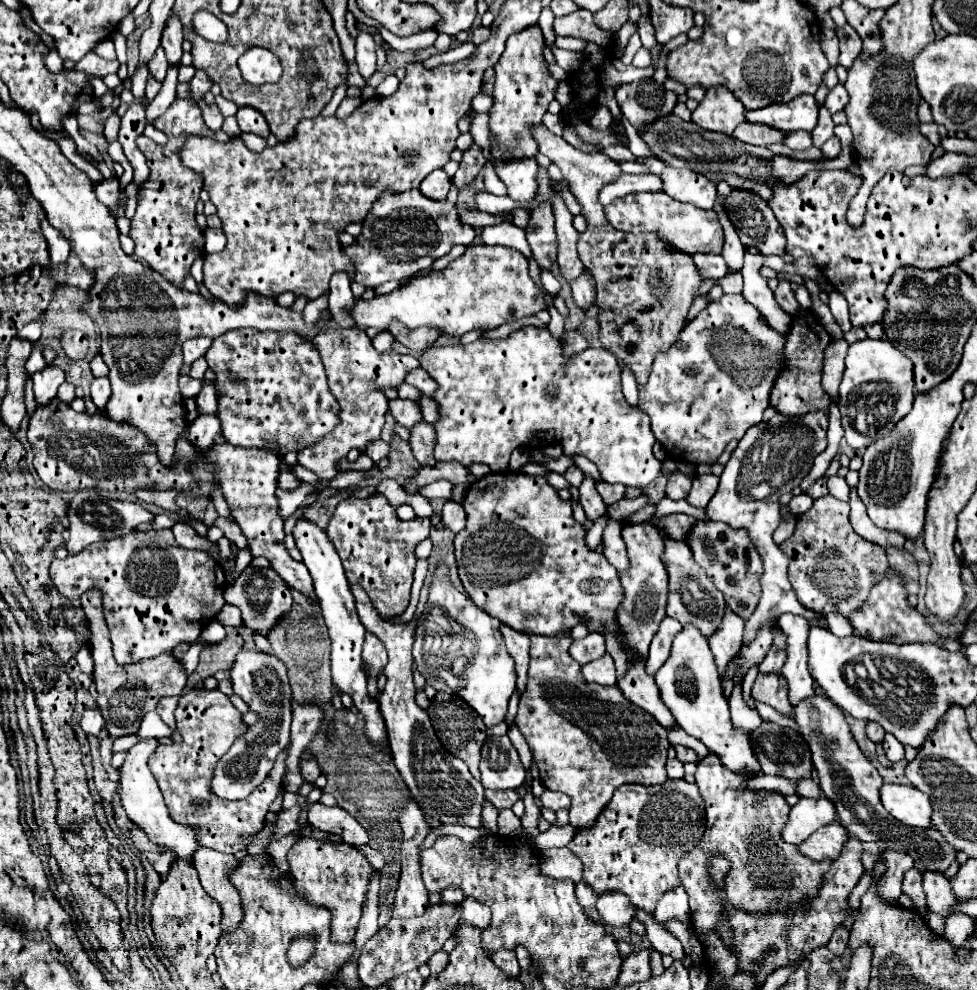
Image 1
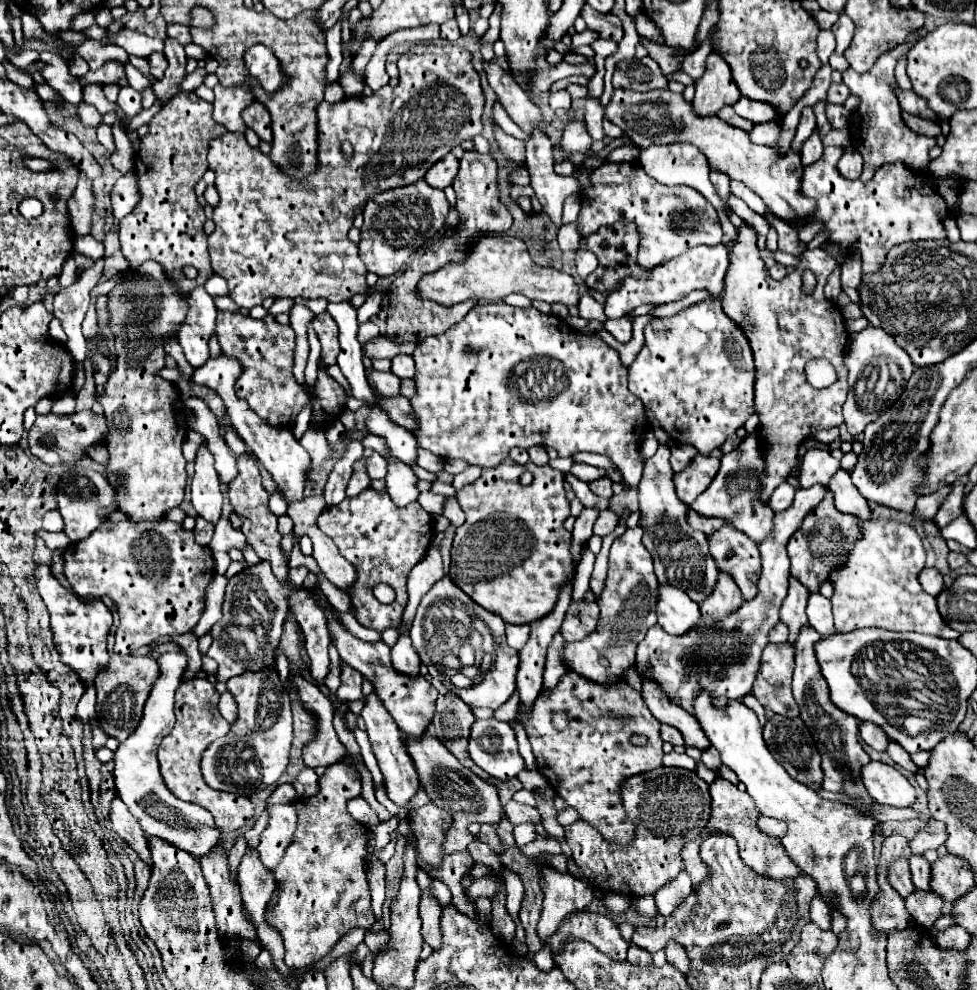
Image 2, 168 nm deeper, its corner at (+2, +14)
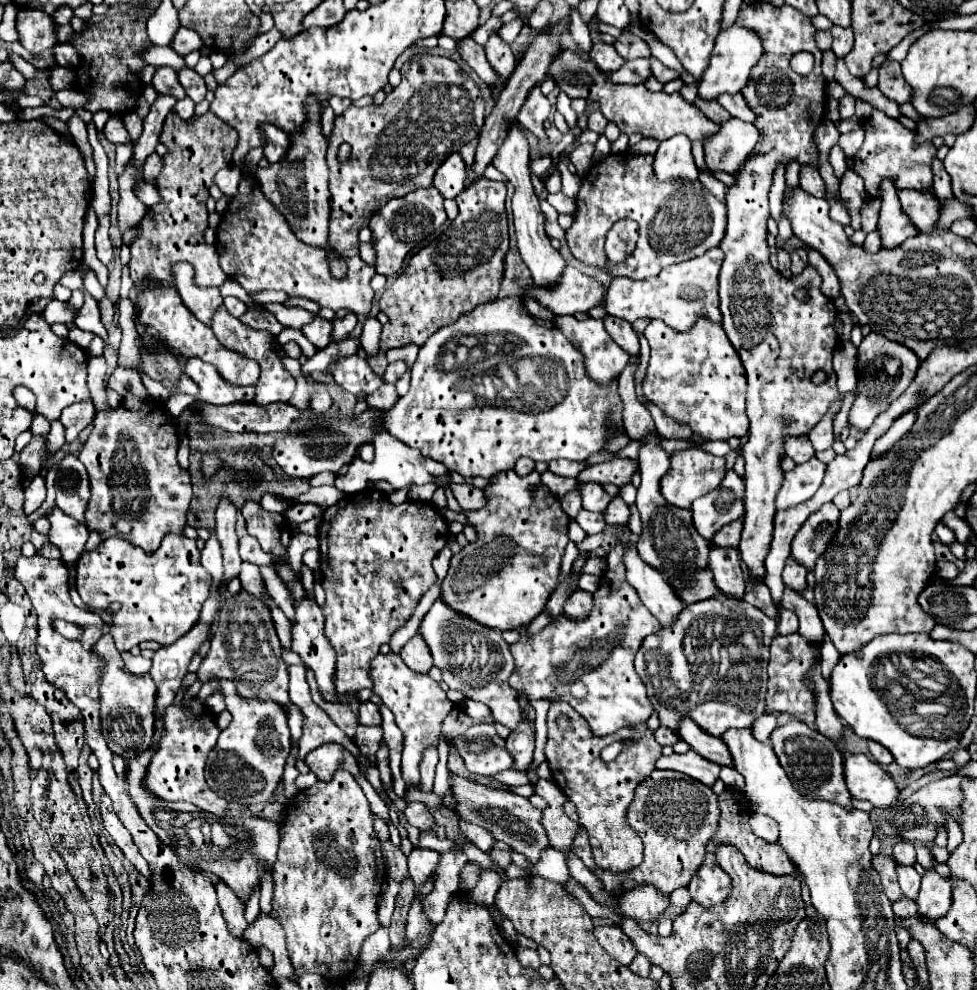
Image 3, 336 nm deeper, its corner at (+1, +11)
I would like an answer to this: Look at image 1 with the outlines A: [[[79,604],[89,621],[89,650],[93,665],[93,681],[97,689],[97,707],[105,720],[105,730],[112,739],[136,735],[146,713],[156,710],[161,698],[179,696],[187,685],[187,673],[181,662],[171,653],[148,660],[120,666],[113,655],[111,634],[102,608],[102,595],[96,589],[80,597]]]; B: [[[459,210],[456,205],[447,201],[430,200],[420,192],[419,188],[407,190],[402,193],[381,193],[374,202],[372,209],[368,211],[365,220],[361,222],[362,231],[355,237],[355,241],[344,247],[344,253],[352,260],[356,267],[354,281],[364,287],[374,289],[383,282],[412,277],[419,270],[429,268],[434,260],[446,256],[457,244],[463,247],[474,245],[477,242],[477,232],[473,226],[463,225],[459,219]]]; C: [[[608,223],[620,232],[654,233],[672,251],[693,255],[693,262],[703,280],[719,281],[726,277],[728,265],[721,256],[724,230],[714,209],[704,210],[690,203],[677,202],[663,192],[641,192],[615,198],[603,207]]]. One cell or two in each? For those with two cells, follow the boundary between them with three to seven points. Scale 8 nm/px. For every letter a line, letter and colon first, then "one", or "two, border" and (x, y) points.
A: one
B: one
C: two, border (693, 255), (698, 252), (720, 255)

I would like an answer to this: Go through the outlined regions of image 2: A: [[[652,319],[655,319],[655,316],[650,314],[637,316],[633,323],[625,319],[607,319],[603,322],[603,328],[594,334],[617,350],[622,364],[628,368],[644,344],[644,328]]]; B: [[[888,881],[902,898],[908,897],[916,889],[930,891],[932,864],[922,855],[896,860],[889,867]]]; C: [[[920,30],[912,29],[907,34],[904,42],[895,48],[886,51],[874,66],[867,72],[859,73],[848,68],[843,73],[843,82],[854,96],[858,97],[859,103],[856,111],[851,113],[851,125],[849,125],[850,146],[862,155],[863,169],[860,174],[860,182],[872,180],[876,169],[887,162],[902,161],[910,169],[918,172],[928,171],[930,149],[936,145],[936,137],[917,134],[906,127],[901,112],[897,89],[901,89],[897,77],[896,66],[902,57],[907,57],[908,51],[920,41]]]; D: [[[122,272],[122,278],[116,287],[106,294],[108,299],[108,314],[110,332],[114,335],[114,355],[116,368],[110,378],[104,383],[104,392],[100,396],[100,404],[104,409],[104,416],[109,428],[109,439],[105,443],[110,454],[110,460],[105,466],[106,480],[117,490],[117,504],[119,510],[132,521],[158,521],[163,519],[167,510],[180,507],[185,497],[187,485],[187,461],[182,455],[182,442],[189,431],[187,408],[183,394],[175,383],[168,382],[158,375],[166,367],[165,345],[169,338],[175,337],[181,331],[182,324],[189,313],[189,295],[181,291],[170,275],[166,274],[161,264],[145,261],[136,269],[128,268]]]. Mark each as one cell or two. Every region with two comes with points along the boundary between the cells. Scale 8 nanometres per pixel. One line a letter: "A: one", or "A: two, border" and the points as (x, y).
A: two, border (632, 323), (631, 337), (625, 342), (614, 338), (603, 326)
B: two, border (909, 859), (908, 867), (911, 881), (916, 888)
C: one
D: one

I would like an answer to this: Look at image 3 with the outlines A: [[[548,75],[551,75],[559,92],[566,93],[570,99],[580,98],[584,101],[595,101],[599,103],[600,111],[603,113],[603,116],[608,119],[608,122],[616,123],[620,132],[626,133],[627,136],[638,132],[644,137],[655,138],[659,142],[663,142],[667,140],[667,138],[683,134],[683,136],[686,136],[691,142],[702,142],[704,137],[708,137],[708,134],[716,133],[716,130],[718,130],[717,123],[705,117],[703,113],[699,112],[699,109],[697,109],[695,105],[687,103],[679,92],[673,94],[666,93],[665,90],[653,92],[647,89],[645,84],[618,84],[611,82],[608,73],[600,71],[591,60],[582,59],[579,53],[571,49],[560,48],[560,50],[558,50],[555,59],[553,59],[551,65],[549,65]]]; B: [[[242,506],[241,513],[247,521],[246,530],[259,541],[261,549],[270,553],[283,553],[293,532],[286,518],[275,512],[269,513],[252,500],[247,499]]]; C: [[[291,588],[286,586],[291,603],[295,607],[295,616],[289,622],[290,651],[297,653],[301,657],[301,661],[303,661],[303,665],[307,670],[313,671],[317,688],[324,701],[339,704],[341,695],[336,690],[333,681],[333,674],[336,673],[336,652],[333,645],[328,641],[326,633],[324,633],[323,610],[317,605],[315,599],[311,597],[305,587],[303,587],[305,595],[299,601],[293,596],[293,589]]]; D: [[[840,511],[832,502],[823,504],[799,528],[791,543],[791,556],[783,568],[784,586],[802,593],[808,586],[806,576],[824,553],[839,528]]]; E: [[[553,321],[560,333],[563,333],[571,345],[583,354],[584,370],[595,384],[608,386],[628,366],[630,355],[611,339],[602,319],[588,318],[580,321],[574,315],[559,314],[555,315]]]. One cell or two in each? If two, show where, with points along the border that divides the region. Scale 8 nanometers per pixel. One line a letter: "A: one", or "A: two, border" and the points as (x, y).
A: one
B: one
C: one
D: two, border (791, 556), (801, 562), (810, 570)
E: one

